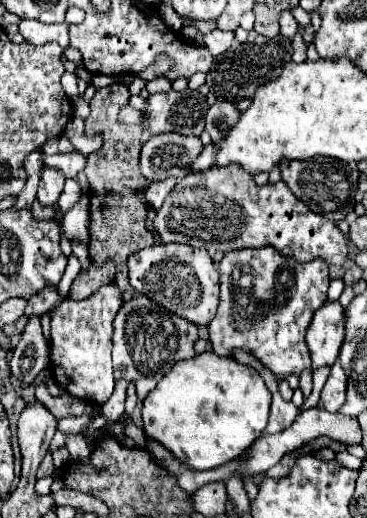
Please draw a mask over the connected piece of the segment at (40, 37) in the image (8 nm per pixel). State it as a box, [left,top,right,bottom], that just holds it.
[20,20,70,50]

